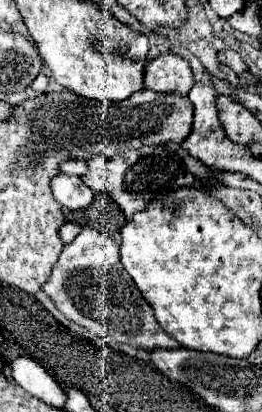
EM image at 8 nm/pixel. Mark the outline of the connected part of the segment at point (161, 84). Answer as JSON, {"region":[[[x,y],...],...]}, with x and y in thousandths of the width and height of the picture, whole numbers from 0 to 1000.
{"region":[[[611,131],[550,170],[550,214],[618,223],[618,228],[687,228],[718,233],[725,214],[740,209],[733,170],[718,146],[664,136],[664,131]]]}

